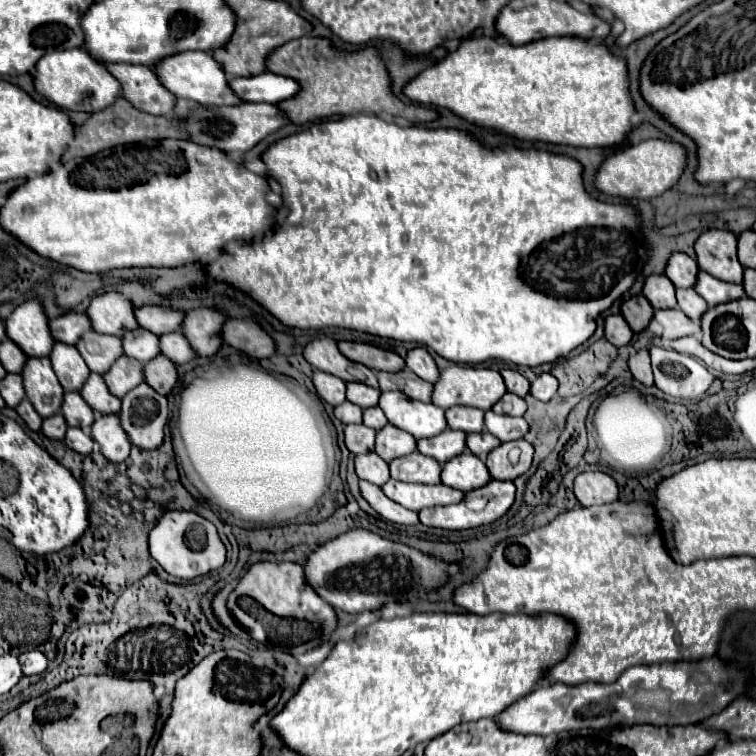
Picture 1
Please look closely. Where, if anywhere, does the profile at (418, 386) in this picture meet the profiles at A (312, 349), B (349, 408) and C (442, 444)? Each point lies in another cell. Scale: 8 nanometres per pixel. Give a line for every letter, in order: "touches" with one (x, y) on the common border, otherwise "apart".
A: touches (377, 380)
B: apart
C: apart

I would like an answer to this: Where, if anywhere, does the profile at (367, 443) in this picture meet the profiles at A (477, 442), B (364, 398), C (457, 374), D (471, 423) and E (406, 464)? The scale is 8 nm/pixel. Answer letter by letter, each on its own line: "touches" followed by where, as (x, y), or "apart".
A: apart
B: apart
C: apart
D: apart
E: apart

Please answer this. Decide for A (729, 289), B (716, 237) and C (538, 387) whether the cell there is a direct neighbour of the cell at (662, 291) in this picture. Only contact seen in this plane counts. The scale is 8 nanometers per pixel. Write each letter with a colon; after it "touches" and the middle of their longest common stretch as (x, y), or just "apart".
A: apart
B: apart
C: apart

